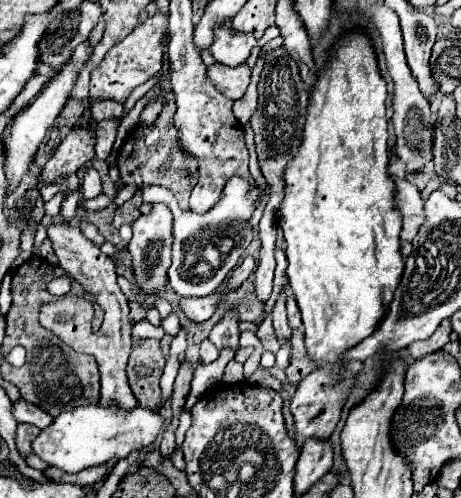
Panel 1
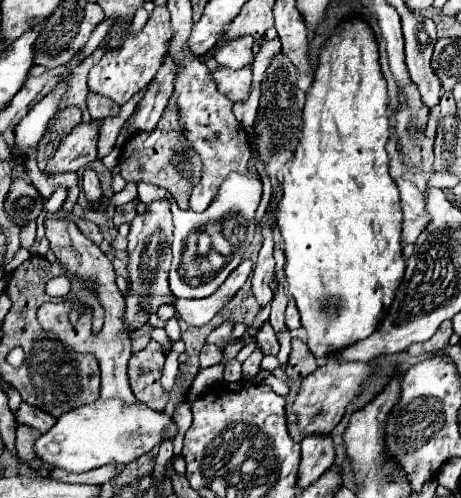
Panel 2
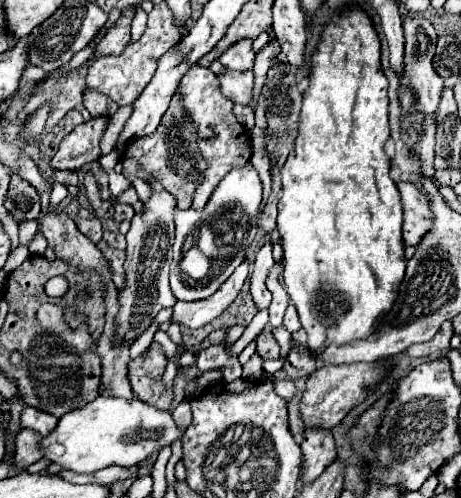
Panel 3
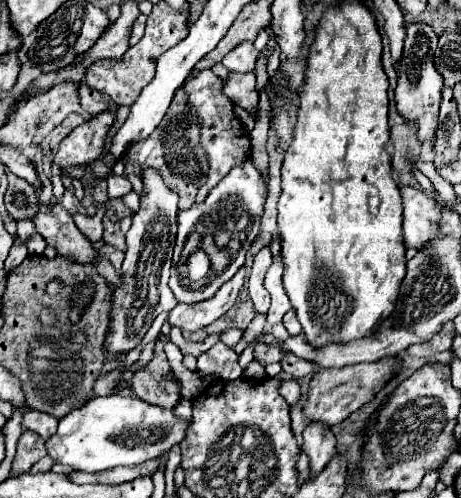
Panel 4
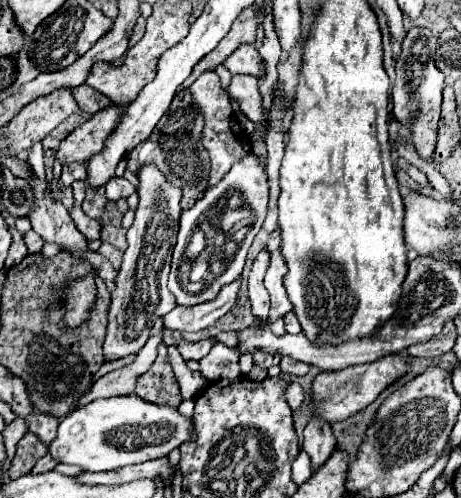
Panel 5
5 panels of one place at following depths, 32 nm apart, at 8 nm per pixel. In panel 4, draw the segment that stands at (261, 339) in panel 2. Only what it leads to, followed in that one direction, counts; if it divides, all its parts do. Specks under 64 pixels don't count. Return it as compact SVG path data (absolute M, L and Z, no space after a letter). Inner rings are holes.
M254 348L254 358L266 366L270 362L280 362L282 360L282 352L278 348Z

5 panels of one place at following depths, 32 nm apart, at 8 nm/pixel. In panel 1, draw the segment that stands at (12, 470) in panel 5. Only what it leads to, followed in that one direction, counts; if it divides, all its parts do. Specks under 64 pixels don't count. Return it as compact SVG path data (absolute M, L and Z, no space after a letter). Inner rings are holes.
M18 424L16 428L16 446L22 458L26 458L28 454L32 454L32 440L38 436L40 428L32 428L30 424Z

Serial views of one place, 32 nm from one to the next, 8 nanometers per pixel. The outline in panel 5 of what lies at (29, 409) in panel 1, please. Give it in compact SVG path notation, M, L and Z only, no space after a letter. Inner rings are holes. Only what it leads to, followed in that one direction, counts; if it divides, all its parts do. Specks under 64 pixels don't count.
M32 414L32 416L28 416L28 420L26 420L26 424L28 424L28 430L32 432L32 434L36 434L46 446L56 438L56 428L58 428L58 418L54 418L54 416L46 416L46 414Z

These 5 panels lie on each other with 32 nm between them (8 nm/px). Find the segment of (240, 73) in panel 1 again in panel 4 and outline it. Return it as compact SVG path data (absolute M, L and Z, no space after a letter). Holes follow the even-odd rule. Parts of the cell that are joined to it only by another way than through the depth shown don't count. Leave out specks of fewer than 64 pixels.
M232 72L224 82L224 94L254 118L258 116L258 92L256 92L256 76L254 74L238 74Z

